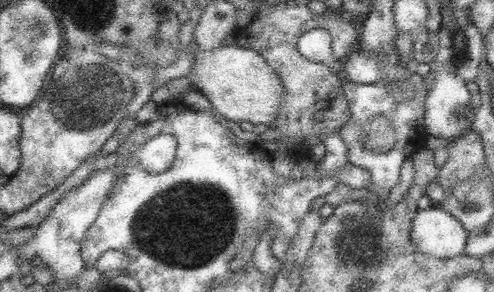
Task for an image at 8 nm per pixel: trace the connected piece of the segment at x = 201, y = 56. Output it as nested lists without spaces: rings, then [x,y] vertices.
[[[238,44],[218,46],[195,53],[191,78],[194,86],[213,106],[214,112],[234,122],[252,122],[268,127],[278,114],[283,86],[278,75],[259,52]]]

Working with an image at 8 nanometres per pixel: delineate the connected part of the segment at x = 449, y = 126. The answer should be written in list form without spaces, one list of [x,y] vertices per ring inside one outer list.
[[[437,63],[434,71],[436,75],[425,96],[425,129],[429,135],[443,139],[448,144],[471,131],[470,124],[474,120],[476,109],[470,103],[471,93],[466,87],[466,82],[451,70],[437,66]]]

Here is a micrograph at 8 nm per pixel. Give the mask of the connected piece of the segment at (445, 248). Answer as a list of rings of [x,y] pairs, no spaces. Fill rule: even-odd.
[[[439,205],[418,210],[412,226],[412,241],[418,251],[436,258],[454,258],[465,252],[468,231],[458,218]]]

